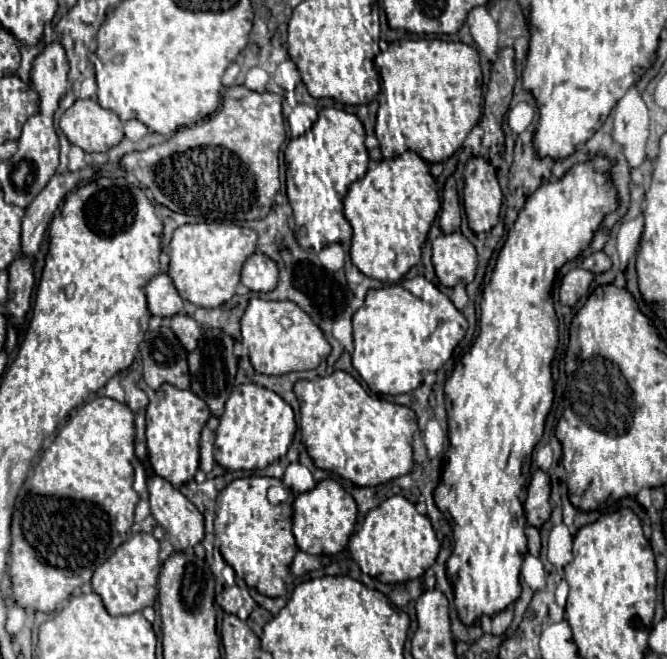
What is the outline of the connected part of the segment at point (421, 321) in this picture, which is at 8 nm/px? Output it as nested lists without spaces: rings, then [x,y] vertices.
[[[424,276],[402,280],[380,290],[368,290],[364,306],[352,316],[354,351],[352,364],[362,376],[371,392],[377,395],[398,396],[412,392],[422,384],[426,372],[436,372],[446,360],[452,357],[456,344],[464,338],[468,328],[466,318],[456,306]]]

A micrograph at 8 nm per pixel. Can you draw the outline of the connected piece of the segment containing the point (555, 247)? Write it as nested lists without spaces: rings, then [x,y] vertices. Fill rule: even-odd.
[[[594,156],[594,160],[586,160],[584,164],[576,164],[574,168],[570,168],[570,172],[566,172],[566,176],[562,176],[562,180],[556,180],[552,184],[546,184],[542,188],[538,188],[538,192],[532,192],[526,200],[526,204],[522,206],[522,210],[518,212],[518,220],[514,222],[500,254],[498,254],[498,262],[496,268],[492,272],[490,284],[484,288],[484,296],[482,296],[482,304],[480,304],[480,334],[474,342],[474,346],[468,350],[468,354],[462,356],[460,368],[454,368],[450,378],[446,380],[446,412],[448,422],[448,438],[450,438],[450,446],[448,446],[448,462],[444,466],[444,472],[440,476],[440,482],[434,490],[434,502],[438,506],[438,510],[444,514],[444,518],[448,520],[448,524],[454,530],[454,550],[452,556],[448,558],[448,578],[454,582],[454,594],[456,594],[456,610],[458,616],[464,624],[474,624],[480,620],[482,614],[496,614],[508,606],[512,606],[516,602],[516,598],[520,596],[520,568],[522,568],[522,560],[524,554],[528,552],[526,548],[526,516],[524,516],[524,508],[520,502],[520,494],[526,486],[526,480],[530,478],[530,462],[532,462],[532,450],[534,446],[540,442],[542,432],[544,432],[544,422],[546,416],[552,408],[552,400],[554,400],[554,388],[552,388],[552,372],[550,372],[550,364],[552,358],[556,354],[556,346],[558,346],[558,318],[554,312],[554,300],[552,300],[552,284],[556,278],[558,268],[562,268],[566,262],[574,260],[578,254],[582,254],[590,240],[594,238],[596,230],[600,228],[602,220],[606,214],[614,212],[614,208],[618,208],[618,196],[614,196],[614,188],[610,188],[610,180],[606,180],[606,168],[610,168],[610,164],[606,164],[606,160],[602,160],[602,156]]]

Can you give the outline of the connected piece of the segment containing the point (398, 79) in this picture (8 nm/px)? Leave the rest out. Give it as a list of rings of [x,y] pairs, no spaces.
[[[396,40],[374,60],[380,70],[381,91],[374,127],[386,160],[414,150],[428,164],[448,160],[480,118],[482,72],[478,52],[464,42]]]

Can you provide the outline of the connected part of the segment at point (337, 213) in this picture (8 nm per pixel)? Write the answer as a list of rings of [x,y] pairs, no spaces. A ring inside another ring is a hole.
[[[324,108],[318,114],[318,120],[314,126],[304,134],[288,142],[284,150],[286,158],[286,193],[288,202],[294,212],[294,234],[302,248],[312,248],[320,252],[326,244],[334,242],[346,242],[352,238],[352,226],[344,218],[344,206],[342,200],[348,192],[348,186],[356,180],[360,180],[368,170],[368,150],[364,146],[364,126],[362,122],[344,110],[338,108]]]

